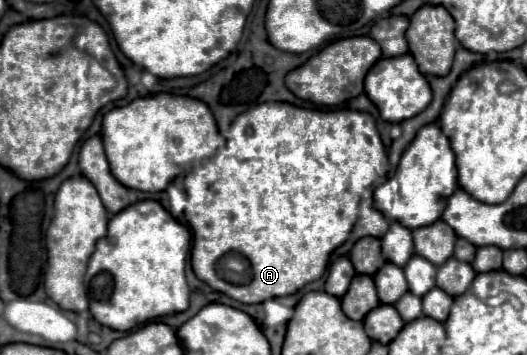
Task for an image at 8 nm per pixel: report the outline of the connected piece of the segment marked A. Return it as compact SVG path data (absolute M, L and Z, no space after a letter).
M274 101L274 103L258 105L250 111L246 111L244 115L238 115L228 131L226 149L214 159L214 165L212 167L196 167L184 179L186 205L184 216L192 227L192 233L196 229L194 245L192 245L192 253L190 253L190 263L192 263L196 277L200 281L208 283L214 291L220 291L240 303L262 303L272 297L284 297L284 295L292 295L292 293L300 291L304 285L322 277L332 251L348 239L348 235L358 219L358 207L360 207L360 197L362 197L364 189L368 189L370 185L384 179L386 173L388 173L388 157L384 153L382 139L376 131L376 123L370 113L360 113L360 111L350 111L350 109L318 111L318 109L302 109L302 107L294 107L290 103Z

